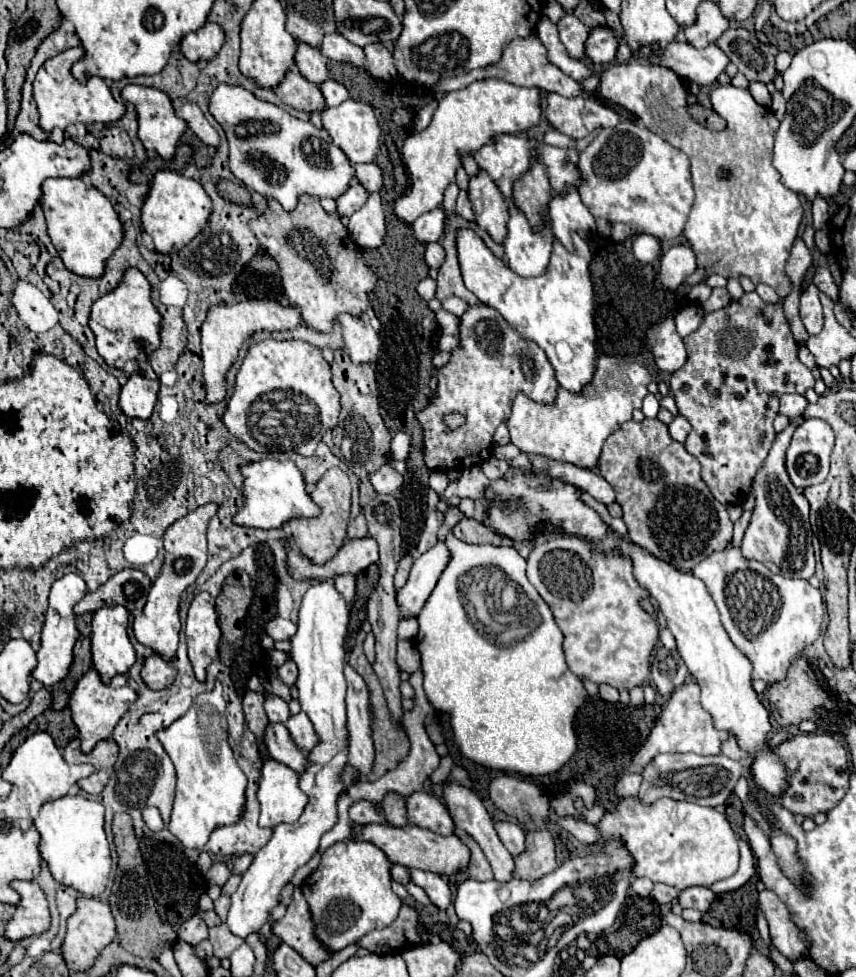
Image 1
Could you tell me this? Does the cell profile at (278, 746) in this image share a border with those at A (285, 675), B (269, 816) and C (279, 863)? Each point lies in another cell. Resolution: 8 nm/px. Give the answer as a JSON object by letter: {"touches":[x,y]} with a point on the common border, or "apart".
{"A":"apart","B":{"touches":[283,764]},"C":{"touches":[305,764]}}

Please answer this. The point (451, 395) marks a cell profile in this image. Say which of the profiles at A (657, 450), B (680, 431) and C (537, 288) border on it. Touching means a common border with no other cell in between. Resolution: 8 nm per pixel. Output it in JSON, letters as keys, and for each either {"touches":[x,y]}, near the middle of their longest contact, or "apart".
{"A":"apart","B":"apart","C":{"touches":[525,338]}}

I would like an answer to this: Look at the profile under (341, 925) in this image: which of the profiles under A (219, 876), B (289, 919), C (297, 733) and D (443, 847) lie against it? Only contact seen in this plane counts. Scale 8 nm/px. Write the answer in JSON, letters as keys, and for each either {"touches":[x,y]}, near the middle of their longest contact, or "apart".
{"A":"apart","B":{"touches":[313,923]},"C":"apart","D":{"touches":[375,846]}}

